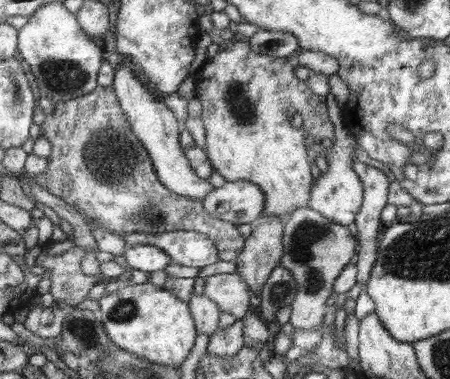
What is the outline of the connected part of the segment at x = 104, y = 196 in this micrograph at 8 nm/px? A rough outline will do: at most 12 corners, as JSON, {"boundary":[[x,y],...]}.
{"boundary":[[113,87],[53,103],[40,187],[119,236],[245,238],[161,182]]}

